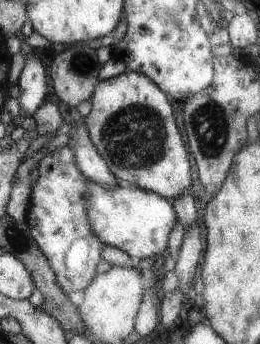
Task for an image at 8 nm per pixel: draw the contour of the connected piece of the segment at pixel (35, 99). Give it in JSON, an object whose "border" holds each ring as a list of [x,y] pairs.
{"border":[[[31,55],[24,68],[18,85],[22,95],[19,98],[21,108],[27,117],[35,117],[42,105],[48,102],[49,95],[49,71],[45,63]]]}

